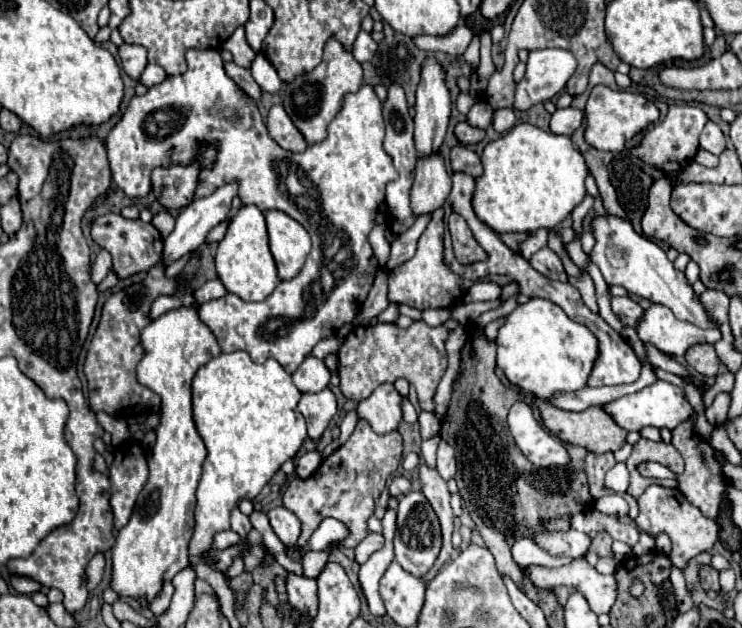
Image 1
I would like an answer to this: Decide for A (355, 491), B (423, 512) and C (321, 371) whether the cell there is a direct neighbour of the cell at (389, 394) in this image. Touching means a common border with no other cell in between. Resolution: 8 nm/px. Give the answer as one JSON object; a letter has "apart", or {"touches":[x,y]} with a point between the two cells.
{"A":{"touches":[372,428]},"B":"apart","C":"apart"}

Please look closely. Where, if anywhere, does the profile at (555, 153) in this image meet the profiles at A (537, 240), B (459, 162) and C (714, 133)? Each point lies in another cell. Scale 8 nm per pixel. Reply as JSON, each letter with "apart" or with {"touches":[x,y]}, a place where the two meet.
{"A":{"touches":[539,228]},"B":{"touches":[482,167]},"C":"apart"}

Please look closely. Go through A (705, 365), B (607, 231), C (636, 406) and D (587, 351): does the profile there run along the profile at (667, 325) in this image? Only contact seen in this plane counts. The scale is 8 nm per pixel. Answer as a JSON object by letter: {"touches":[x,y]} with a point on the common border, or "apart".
{"A":{"touches":[696,344]},"B":{"touches":[683,319]},"C":"apart","D":"apart"}

